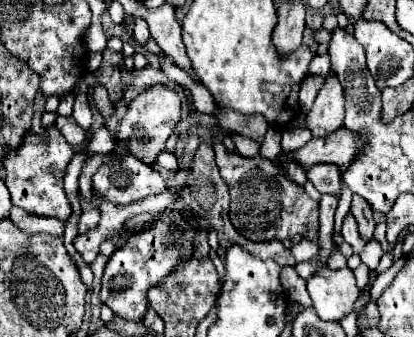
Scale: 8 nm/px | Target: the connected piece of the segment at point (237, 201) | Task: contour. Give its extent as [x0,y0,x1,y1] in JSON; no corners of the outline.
[212,143,318,241]

